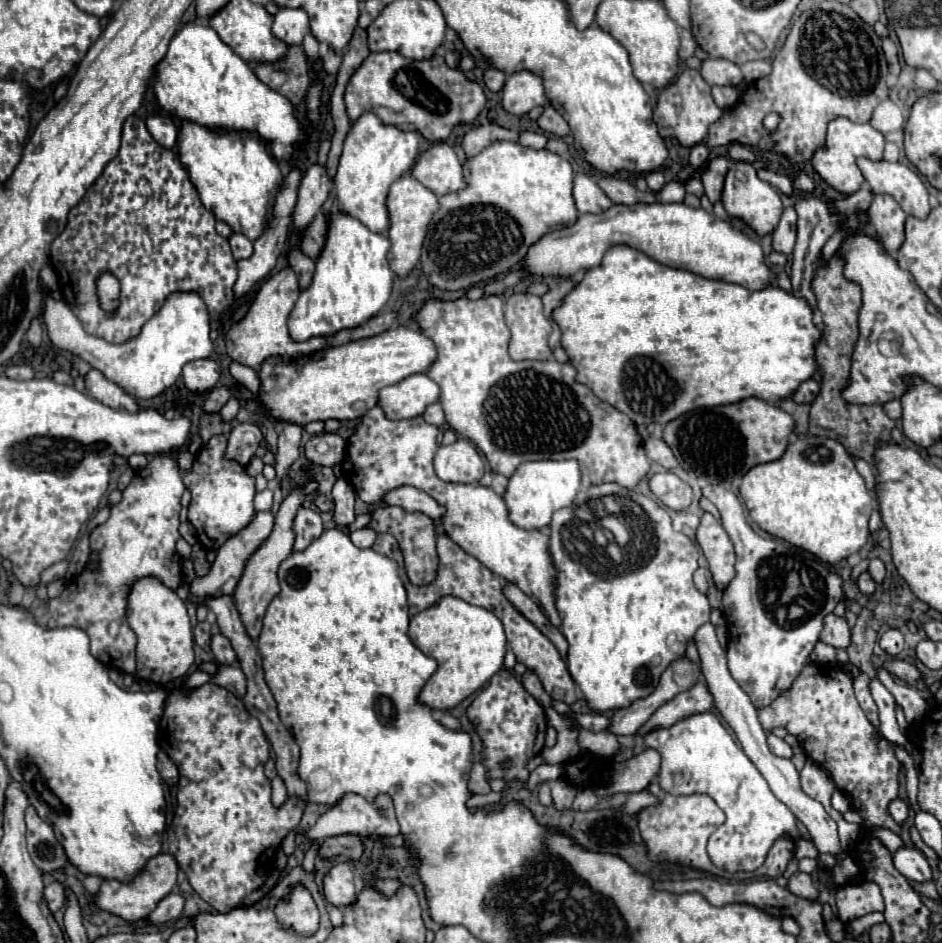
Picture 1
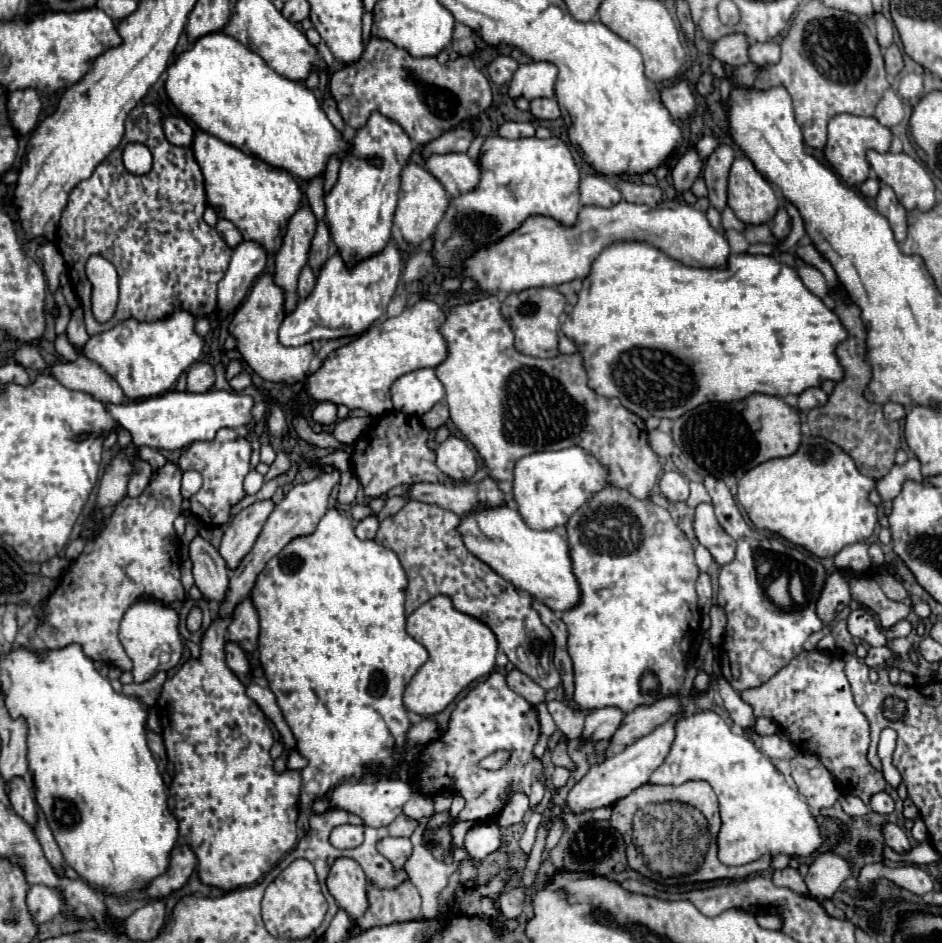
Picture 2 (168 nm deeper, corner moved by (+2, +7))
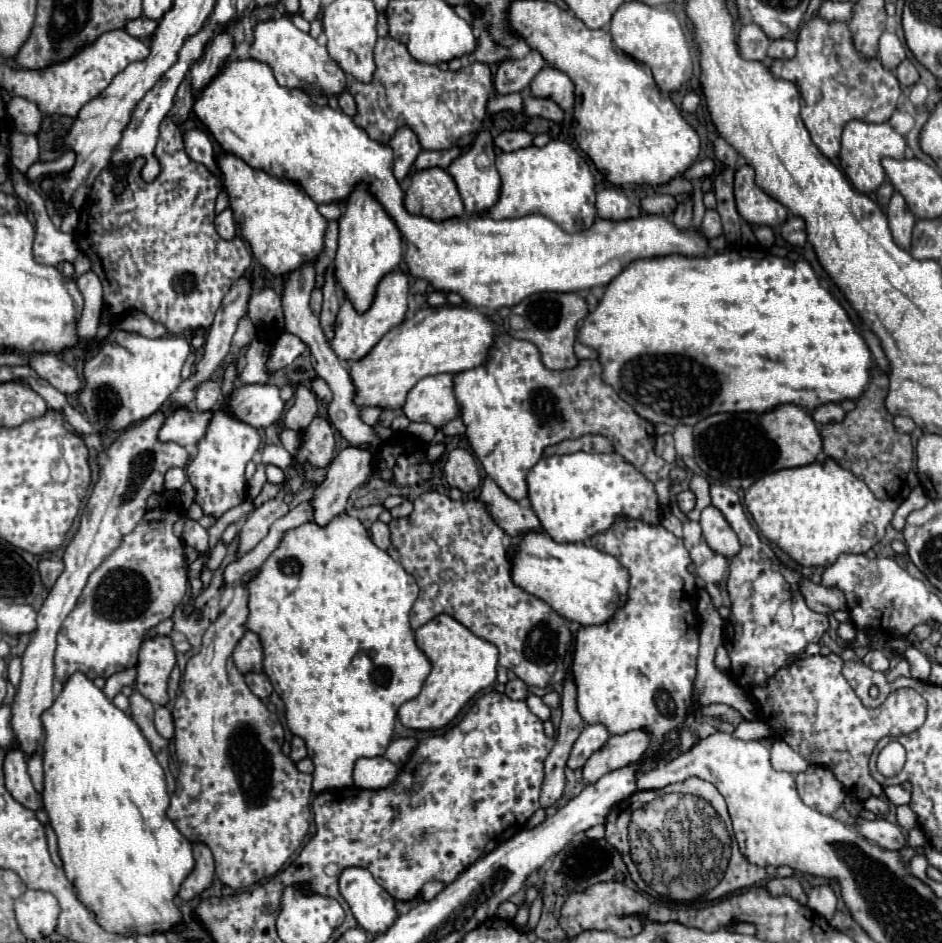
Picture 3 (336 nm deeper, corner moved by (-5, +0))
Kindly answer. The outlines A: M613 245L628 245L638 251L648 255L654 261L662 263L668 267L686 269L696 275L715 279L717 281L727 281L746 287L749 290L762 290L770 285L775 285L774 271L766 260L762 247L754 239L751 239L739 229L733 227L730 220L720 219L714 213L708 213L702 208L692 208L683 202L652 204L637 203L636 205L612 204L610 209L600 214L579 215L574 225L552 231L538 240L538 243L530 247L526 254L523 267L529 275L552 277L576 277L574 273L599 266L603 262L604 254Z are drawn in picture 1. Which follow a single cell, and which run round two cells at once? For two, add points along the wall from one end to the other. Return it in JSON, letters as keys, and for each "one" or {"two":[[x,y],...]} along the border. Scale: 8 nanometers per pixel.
{"A":"one"}

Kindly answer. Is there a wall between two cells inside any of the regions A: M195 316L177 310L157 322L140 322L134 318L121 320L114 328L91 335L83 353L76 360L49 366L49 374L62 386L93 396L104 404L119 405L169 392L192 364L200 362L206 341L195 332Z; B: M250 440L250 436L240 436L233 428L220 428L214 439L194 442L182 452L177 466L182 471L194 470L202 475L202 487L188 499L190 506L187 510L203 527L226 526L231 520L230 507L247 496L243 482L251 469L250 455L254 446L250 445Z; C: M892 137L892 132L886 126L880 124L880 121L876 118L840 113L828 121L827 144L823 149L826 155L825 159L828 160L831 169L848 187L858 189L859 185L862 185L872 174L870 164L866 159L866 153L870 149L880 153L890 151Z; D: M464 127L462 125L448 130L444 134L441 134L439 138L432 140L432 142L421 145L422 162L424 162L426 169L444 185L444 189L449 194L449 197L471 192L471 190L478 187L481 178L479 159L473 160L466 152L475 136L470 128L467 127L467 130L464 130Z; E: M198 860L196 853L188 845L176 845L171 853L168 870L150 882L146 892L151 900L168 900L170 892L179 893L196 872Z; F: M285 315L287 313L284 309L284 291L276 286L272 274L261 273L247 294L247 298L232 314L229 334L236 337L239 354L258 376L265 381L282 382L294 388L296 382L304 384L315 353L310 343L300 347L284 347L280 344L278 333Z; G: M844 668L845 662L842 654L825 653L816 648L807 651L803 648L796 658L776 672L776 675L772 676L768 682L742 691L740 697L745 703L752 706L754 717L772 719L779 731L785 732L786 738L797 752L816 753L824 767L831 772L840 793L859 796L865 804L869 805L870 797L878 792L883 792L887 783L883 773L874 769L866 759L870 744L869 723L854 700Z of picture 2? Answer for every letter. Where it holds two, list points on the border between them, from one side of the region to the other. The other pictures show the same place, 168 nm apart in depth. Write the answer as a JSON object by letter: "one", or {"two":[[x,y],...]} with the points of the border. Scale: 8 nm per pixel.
{"A":{"two":[[82,355],[94,361],[117,384],[127,400]]},"B":"one","C":"one","D":{"two":[[465,152],[435,153],[423,161]]},"E":"one","F":"one","G":"one"}

